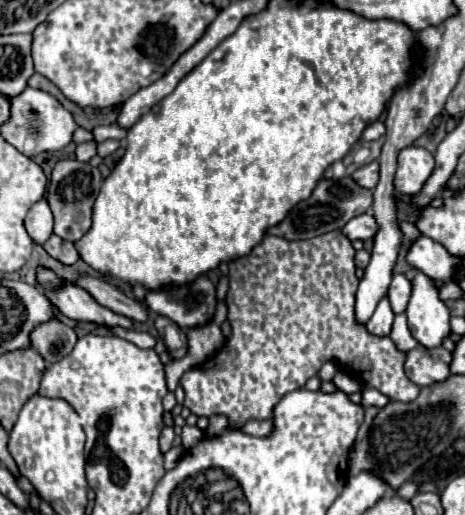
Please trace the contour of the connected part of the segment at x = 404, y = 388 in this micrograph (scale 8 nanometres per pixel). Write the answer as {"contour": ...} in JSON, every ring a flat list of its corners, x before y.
{"contour":[[334,230,334,232,328,232,328,234,322,234,322,236,316,236,316,238,310,238,310,240,296,240,296,242,290,242,290,240,284,240,284,238,278,238,278,236,264,236,264,240,252,248,252,252,248,256,242,256,238,260,232,260,230,262,230,288,228,288,228,294,226,294,226,306,228,306,228,320,232,324,232,336,228,338,228,344,224,344,224,348,220,352,216,352,208,362,188,370,182,378,180,378,180,386,184,388,186,392,186,400,184,400,184,406,190,408,190,412,194,412,196,416,212,416,212,414,226,414,230,424,242,424,242,420,270,420,272,416,272,410,274,410,274,404,280,400,280,396,284,396,286,392,292,392,292,390,298,390,306,384,306,380,310,376,316,376,320,366,326,362,326,360,336,360,336,364,340,364,342,368,346,368,346,372,352,372,354,378,358,378,360,382,364,382,366,386,372,386,376,390,380,390,382,394,390,396,392,400,400,400,400,402,410,402,418,396,420,392,420,386,416,386,414,382,410,382,404,374,404,352,396,350,396,346,392,344,392,340,386,336,386,338,378,338,378,336,372,336,368,334,368,330,364,326,358,326,356,320,354,320,354,292,356,292,356,286,358,286,358,278,354,274,356,266,354,266,354,248,350,244,350,240,346,240,346,236,342,236,340,230]]}

